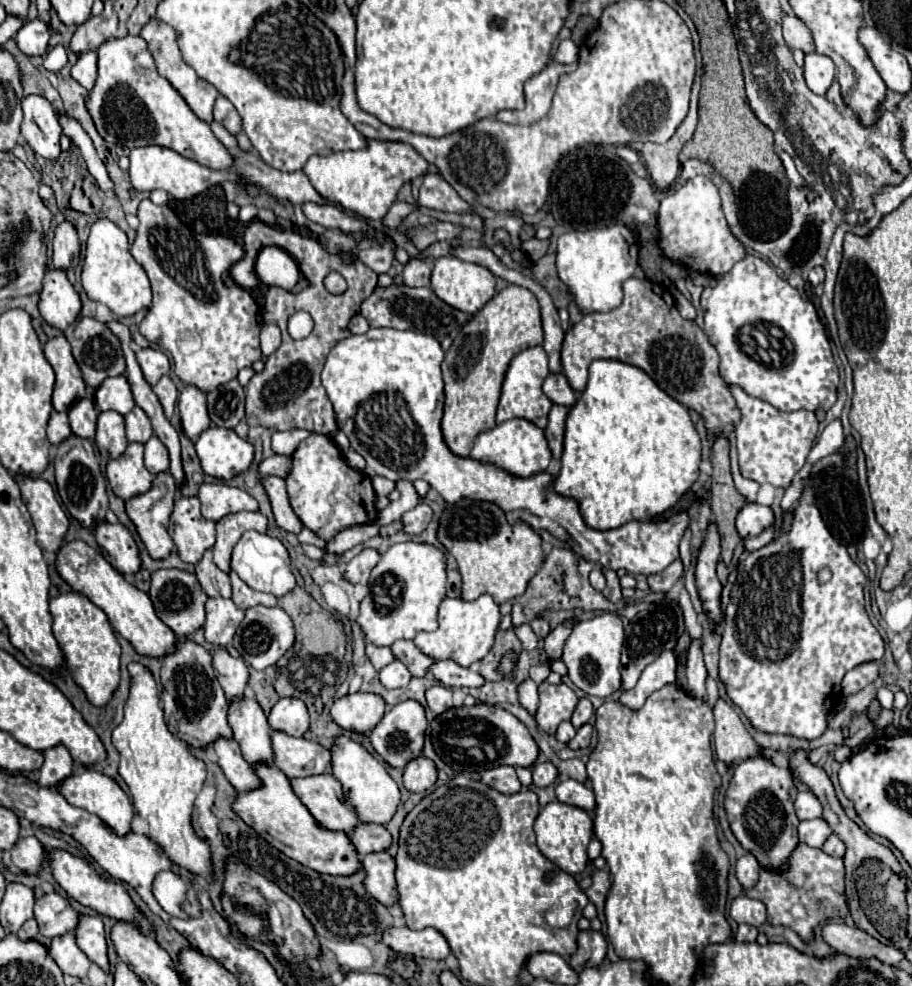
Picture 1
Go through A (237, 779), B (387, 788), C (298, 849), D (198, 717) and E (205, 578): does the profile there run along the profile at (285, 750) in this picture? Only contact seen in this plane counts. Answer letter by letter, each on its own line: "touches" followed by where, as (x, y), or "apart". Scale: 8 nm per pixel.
A: apart
B: touches (331, 761)
C: touches (282, 772)
D: apart
E: apart

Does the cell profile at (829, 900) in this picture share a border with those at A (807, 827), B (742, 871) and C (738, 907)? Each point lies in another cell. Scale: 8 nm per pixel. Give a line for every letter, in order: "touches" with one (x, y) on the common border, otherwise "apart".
A: touches (809, 846)
B: touches (756, 882)
C: touches (758, 900)

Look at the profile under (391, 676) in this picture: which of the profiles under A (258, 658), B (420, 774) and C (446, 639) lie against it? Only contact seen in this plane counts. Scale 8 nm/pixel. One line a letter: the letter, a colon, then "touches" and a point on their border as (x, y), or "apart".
A: apart
B: apart
C: apart

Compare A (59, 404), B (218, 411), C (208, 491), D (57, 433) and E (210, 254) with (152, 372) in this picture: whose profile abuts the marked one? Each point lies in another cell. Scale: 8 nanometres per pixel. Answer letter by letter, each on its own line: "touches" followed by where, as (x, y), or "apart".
A: apart
B: apart
C: apart
D: apart
E: touches (156, 347)

